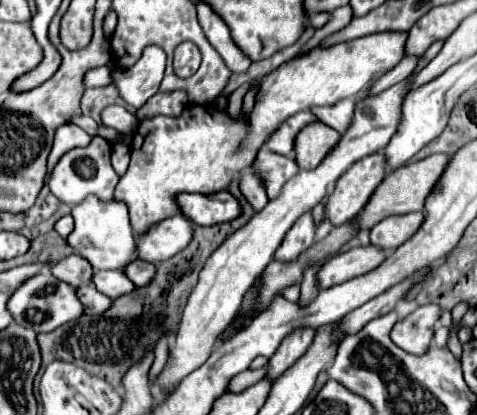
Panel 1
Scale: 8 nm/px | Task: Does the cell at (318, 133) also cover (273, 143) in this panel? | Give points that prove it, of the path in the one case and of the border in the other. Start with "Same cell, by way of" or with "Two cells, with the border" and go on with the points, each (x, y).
Two cells, with the border (293, 158), (295, 156), (294, 140), (297, 138), (298, 132), (300, 132), (300, 130), (302, 130), (302, 128), (304, 128), (306, 124), (317, 121)

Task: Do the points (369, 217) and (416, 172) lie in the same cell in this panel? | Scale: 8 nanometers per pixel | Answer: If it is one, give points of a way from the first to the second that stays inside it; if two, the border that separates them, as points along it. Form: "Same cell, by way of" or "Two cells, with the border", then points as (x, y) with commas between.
Same cell, by way of (388, 190)

